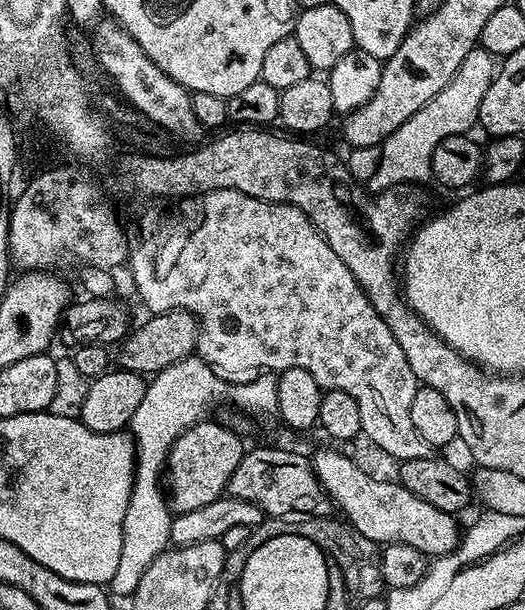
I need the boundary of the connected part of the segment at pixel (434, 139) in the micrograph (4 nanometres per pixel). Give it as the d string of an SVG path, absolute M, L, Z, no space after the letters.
M476 46L470 51L468 58L460 62L460 70L452 74L452 82L448 82L448 86L444 86L444 90L440 90L440 94L436 94L432 102L420 106L420 110L416 110L416 114L412 114L412 118L408 118L404 126L388 134L388 138L380 146L380 166L376 166L376 174L372 174L368 181L369 191L383 192L398 184L418 186L423 183L421 180L429 181L432 150L436 150L436 146L444 142L444 138L461 136L471 131L470 123L473 125L478 119L480 102L484 94L488 94L488 86L494 80L495 71L496 57L488 49Z

